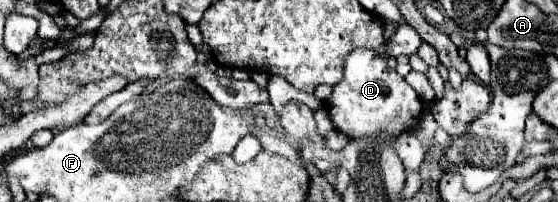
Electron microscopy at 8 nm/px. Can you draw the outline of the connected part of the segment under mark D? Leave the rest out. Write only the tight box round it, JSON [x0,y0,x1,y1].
[327,49,423,139]

